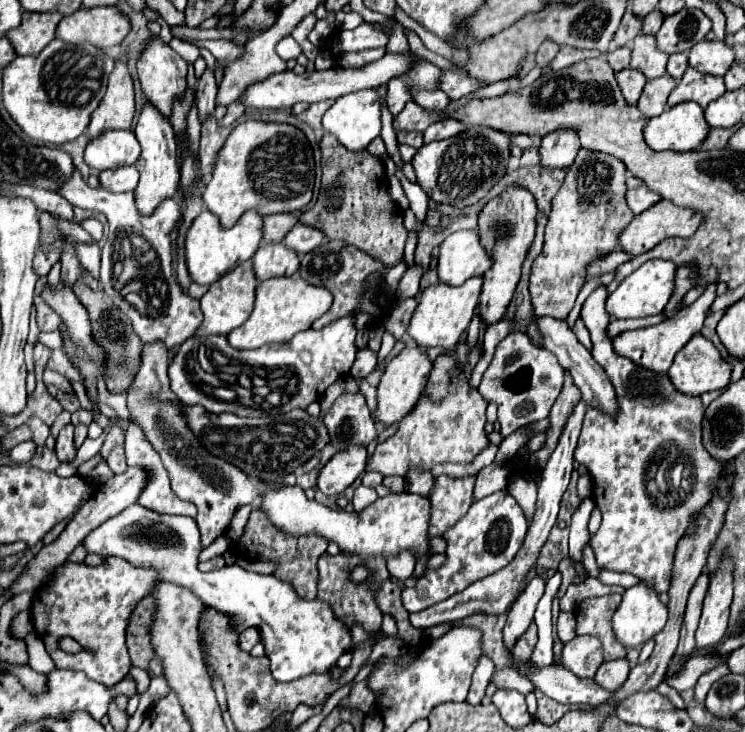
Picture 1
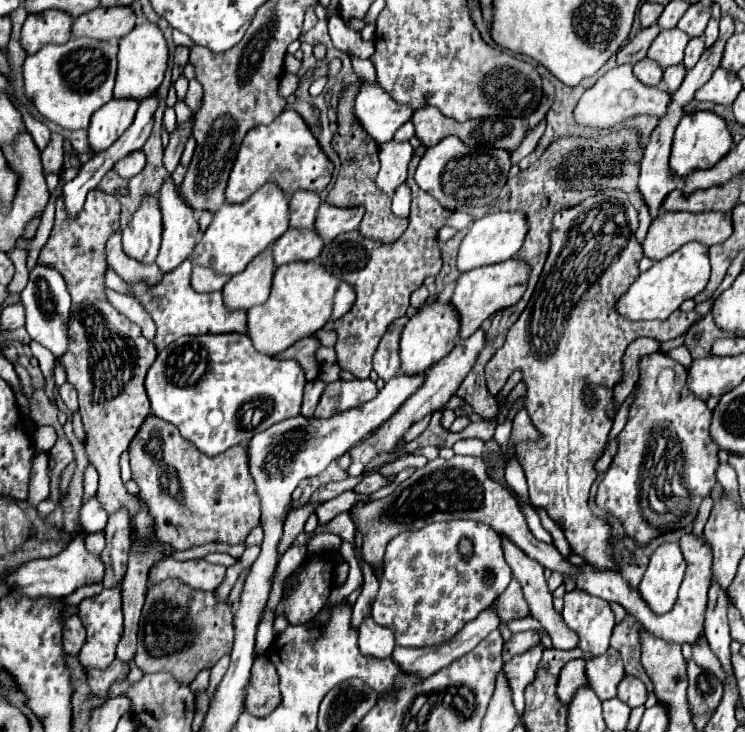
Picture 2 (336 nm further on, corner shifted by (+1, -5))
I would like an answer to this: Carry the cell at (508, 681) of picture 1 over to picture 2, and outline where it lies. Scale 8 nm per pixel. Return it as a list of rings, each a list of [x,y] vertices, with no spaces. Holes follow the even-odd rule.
[[[572,659],[568,661],[562,671],[560,671],[560,677],[558,677],[558,687],[556,687],[556,693],[558,693],[558,699],[560,703],[568,703],[574,695],[574,691],[582,685],[586,685],[586,675],[584,675],[584,659]]]

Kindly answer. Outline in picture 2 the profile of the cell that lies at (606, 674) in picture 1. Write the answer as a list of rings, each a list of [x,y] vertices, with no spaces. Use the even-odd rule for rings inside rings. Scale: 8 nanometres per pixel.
[[[624,677],[618,685],[618,699],[624,701],[626,705],[630,707],[638,707],[638,705],[644,705],[646,701],[646,687],[644,683],[638,679],[638,677]]]

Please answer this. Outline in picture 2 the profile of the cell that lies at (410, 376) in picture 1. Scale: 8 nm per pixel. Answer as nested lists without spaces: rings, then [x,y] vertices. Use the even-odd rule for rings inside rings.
[[[432,303],[430,307],[422,307],[418,315],[414,315],[404,331],[402,331],[402,339],[400,339],[400,375],[422,375],[426,369],[430,369],[434,363],[438,363],[440,359],[444,359],[456,345],[458,341],[458,315],[454,311],[454,307],[450,303]]]

